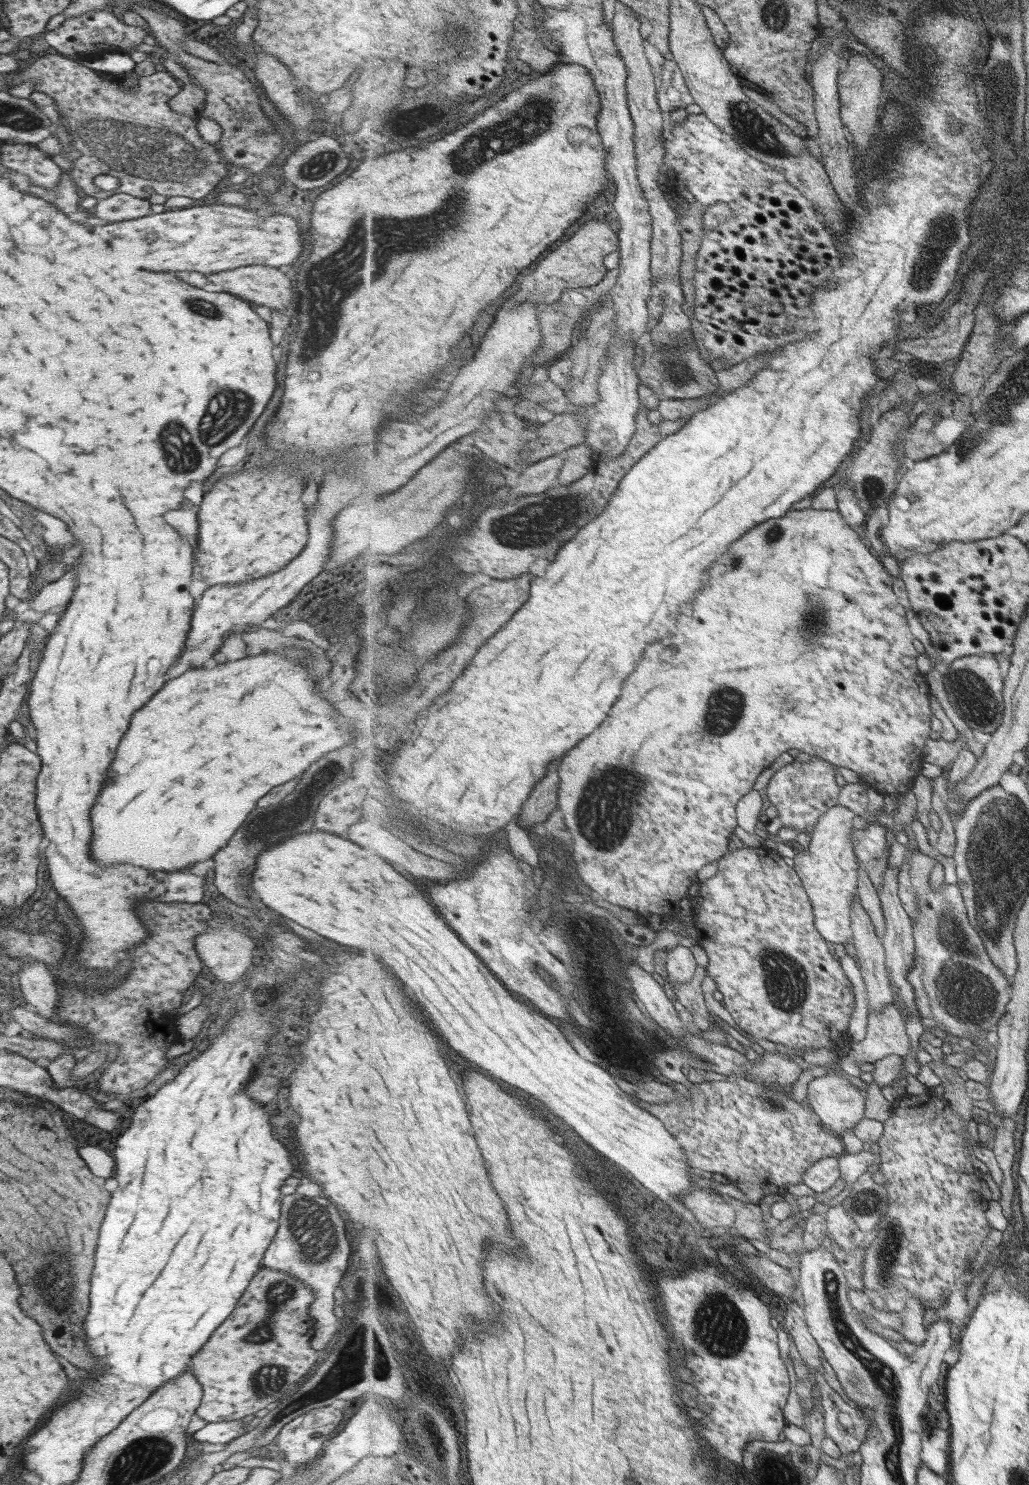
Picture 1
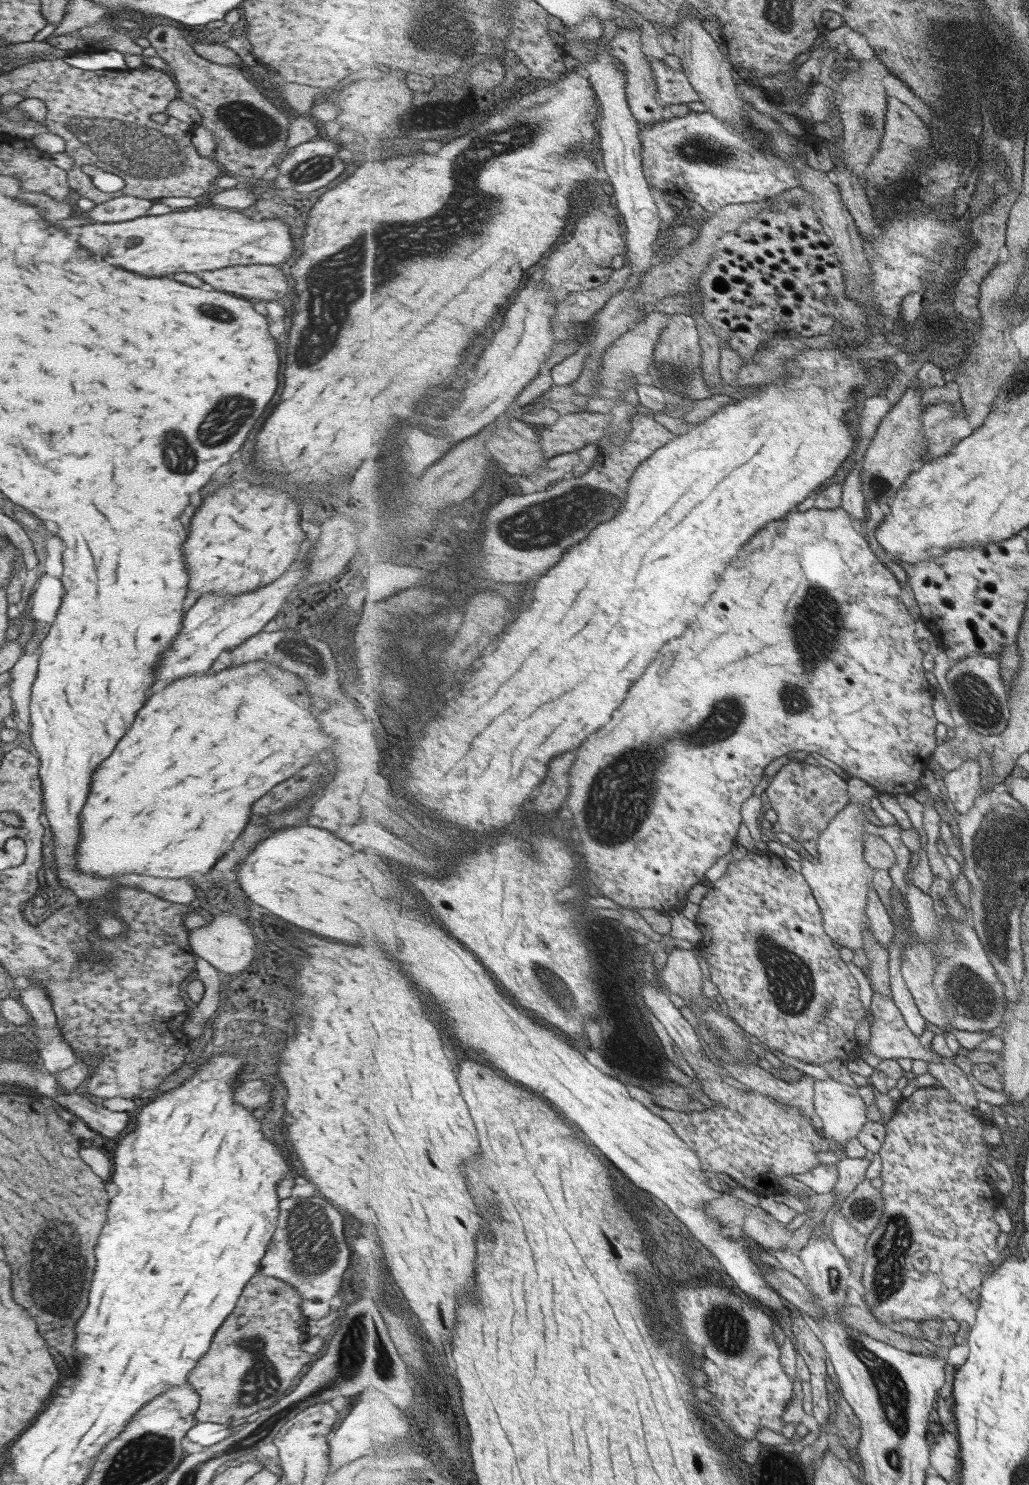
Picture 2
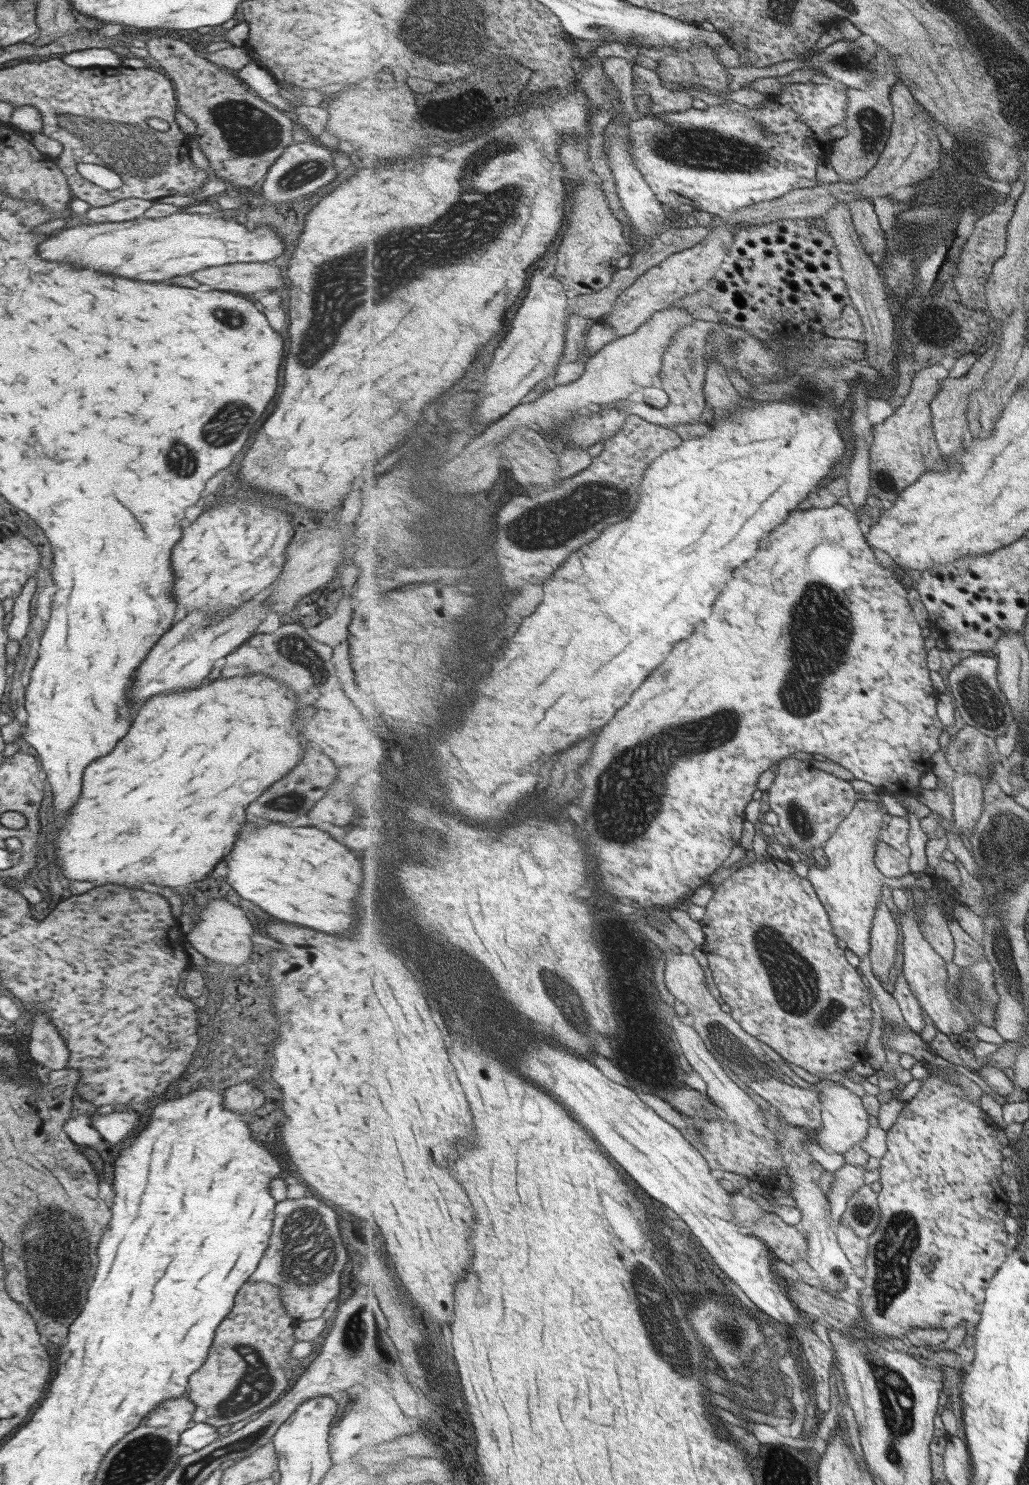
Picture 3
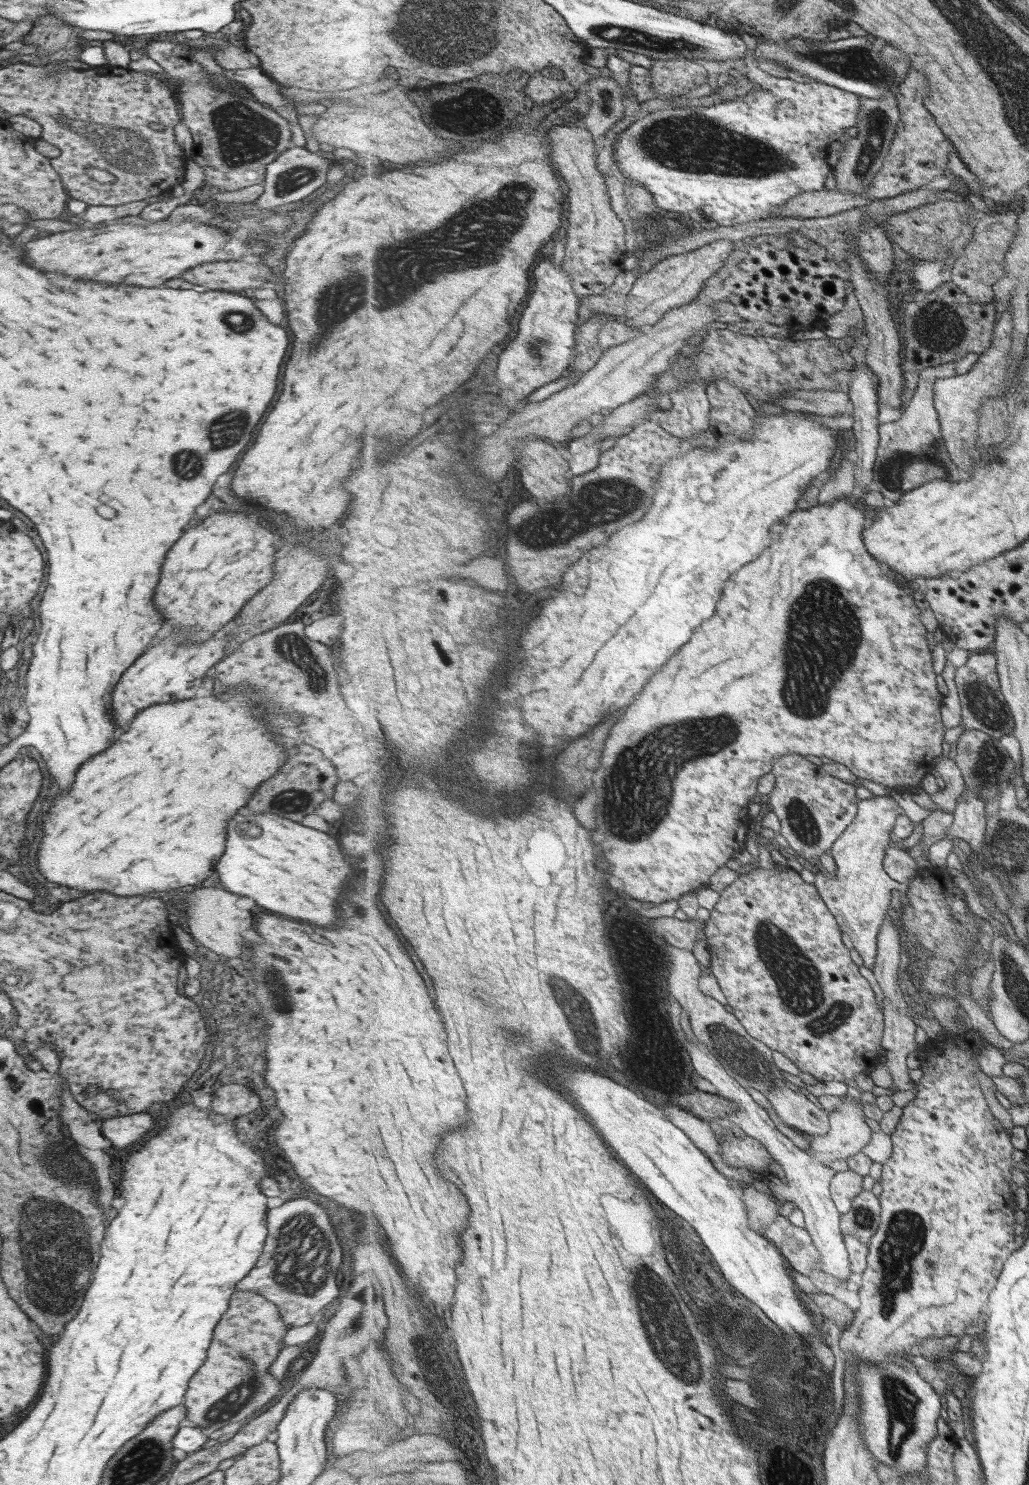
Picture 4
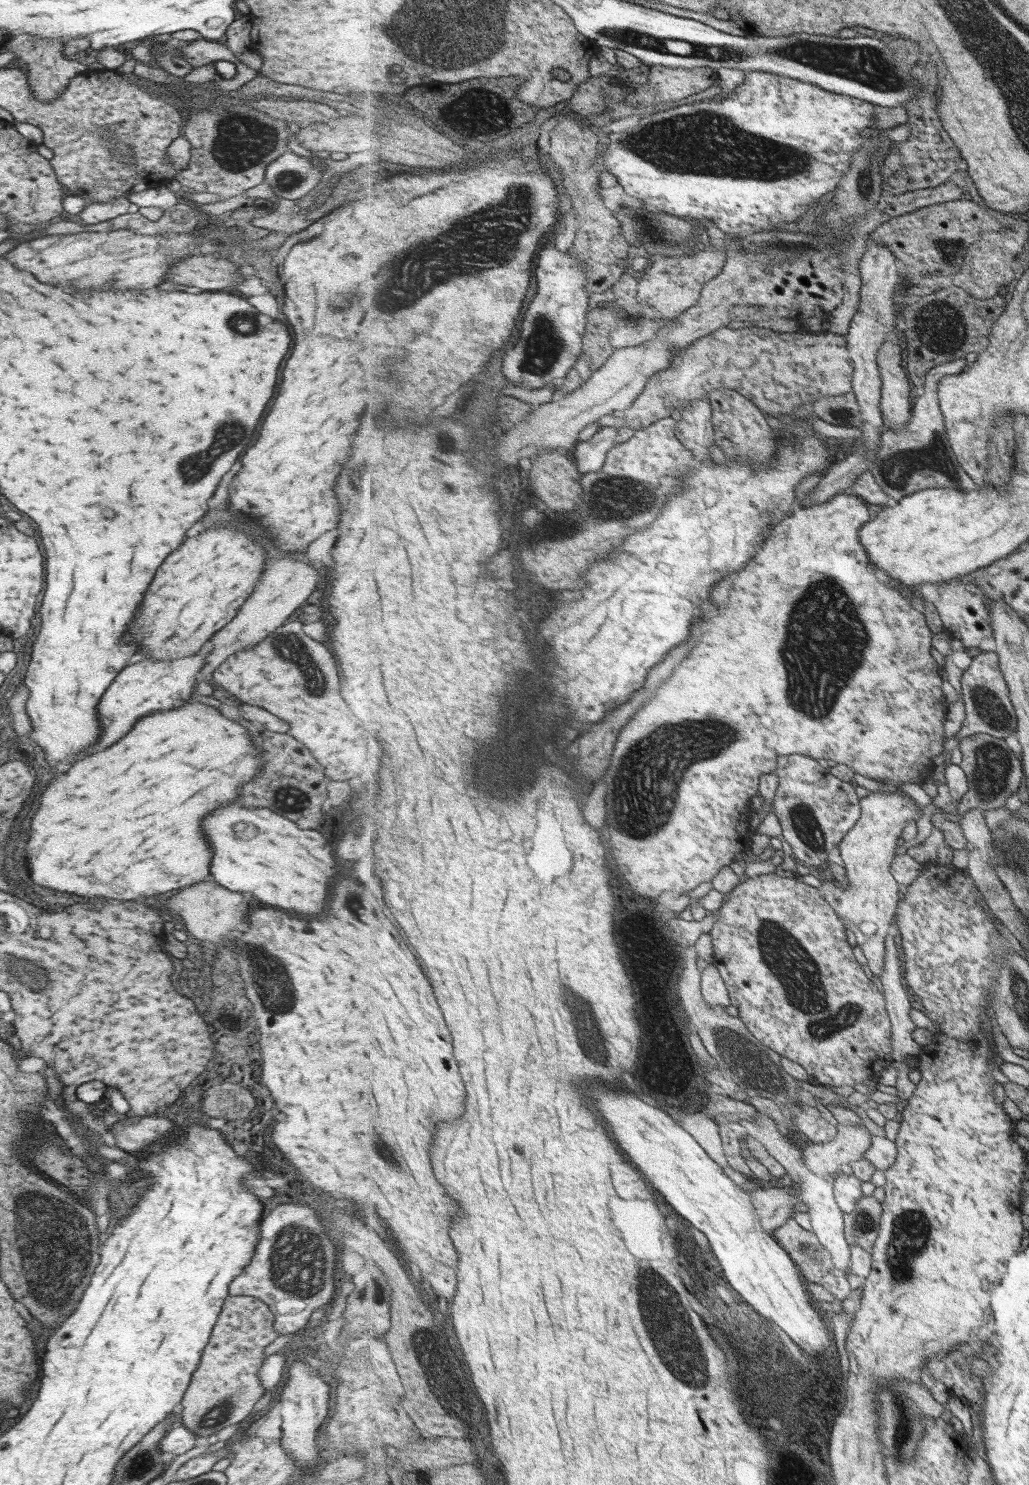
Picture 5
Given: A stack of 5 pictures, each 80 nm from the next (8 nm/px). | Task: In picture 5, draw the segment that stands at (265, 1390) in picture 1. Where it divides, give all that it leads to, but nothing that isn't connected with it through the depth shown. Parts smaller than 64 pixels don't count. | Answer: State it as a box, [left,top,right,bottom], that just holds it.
[177,1295,279,1441]

